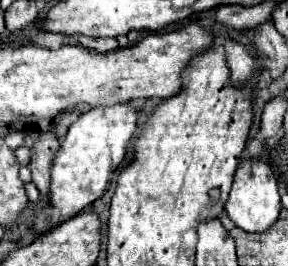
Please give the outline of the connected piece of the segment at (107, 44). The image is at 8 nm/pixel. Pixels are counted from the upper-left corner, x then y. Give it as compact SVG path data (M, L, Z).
M85 38L85 44L83 46L93 48L97 52L109 52L109 50L115 50L119 44L113 38Z

